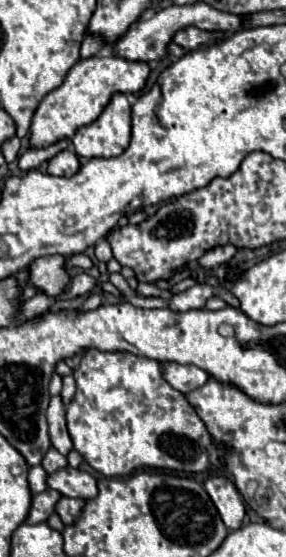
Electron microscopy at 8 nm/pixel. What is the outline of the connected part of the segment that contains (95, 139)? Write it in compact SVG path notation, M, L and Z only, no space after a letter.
M115 94L101 116L71 138L81 158L113 158L119 156L131 138L131 106L123 94Z

